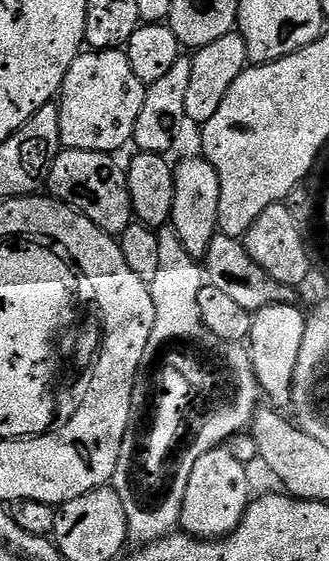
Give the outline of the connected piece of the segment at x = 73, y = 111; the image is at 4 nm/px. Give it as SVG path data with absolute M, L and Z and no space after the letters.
M122 49L118 50L92 50L81 52L73 60L73 64L69 64L69 72L65 72L65 80L61 84L57 95L57 105L59 108L59 141L64 150L80 150L81 152L101 152L102 154L114 155L115 150L122 148L126 142L130 143L135 136L137 128L137 116L141 116L141 104L145 104L145 96L147 95L147 87L141 80L137 80L137 75L133 72L133 68L129 68L129 60L126 53Z

